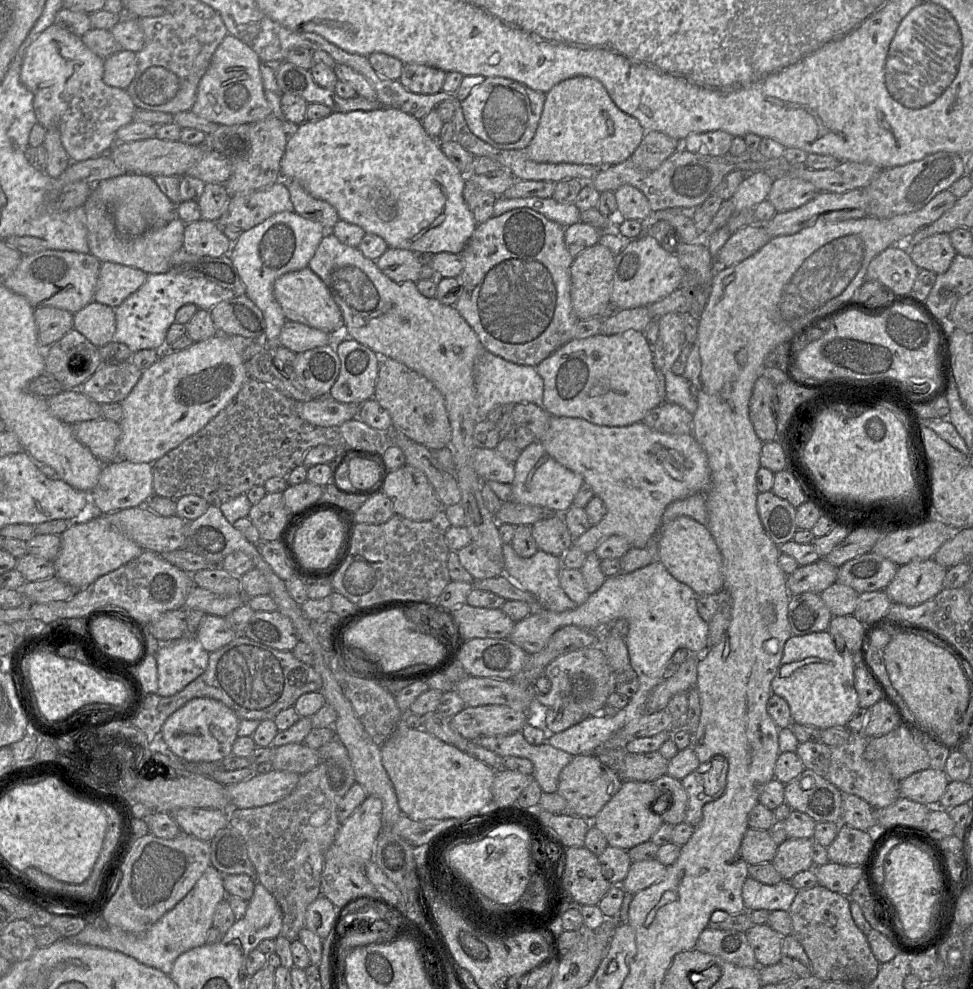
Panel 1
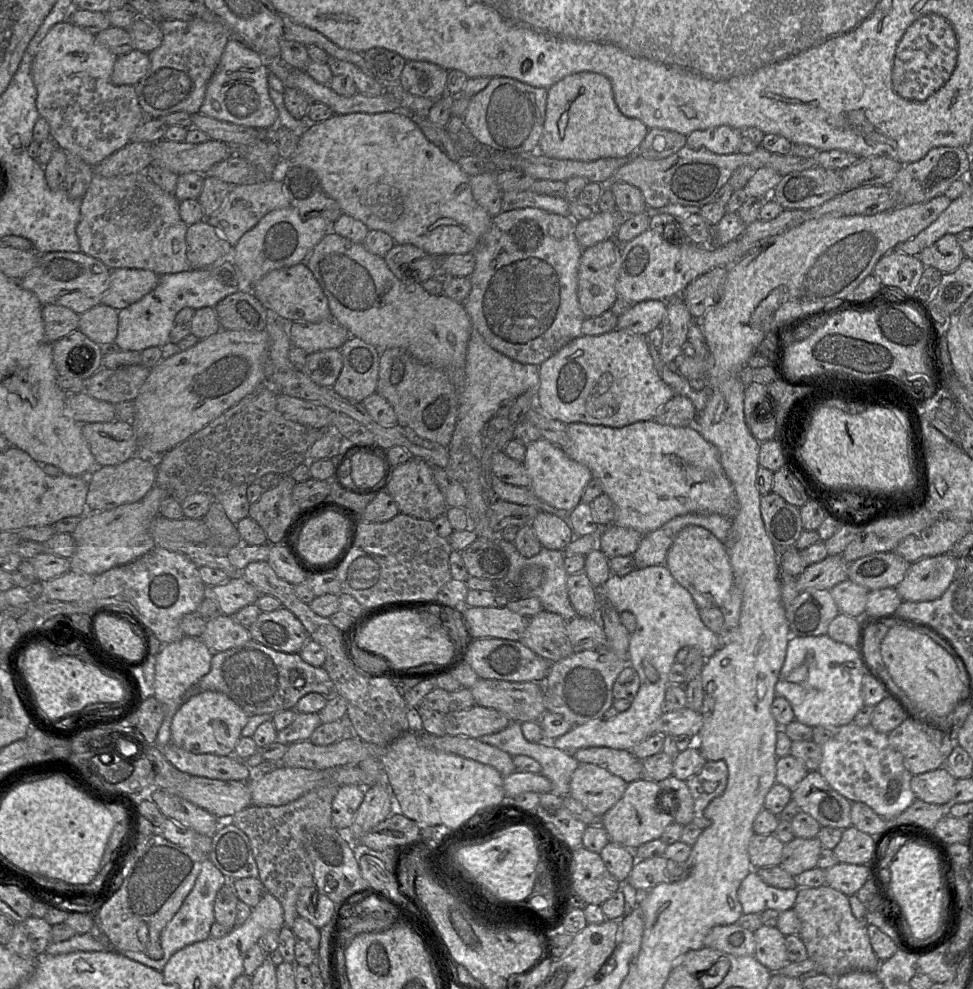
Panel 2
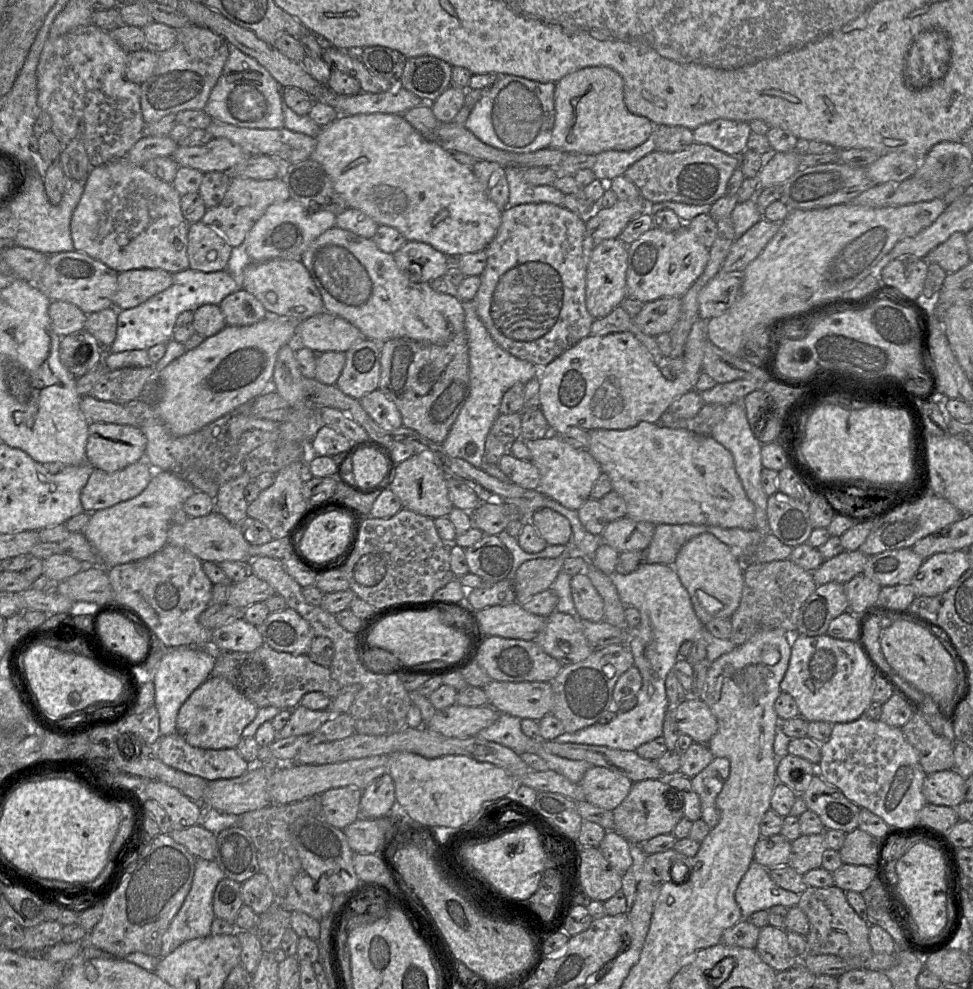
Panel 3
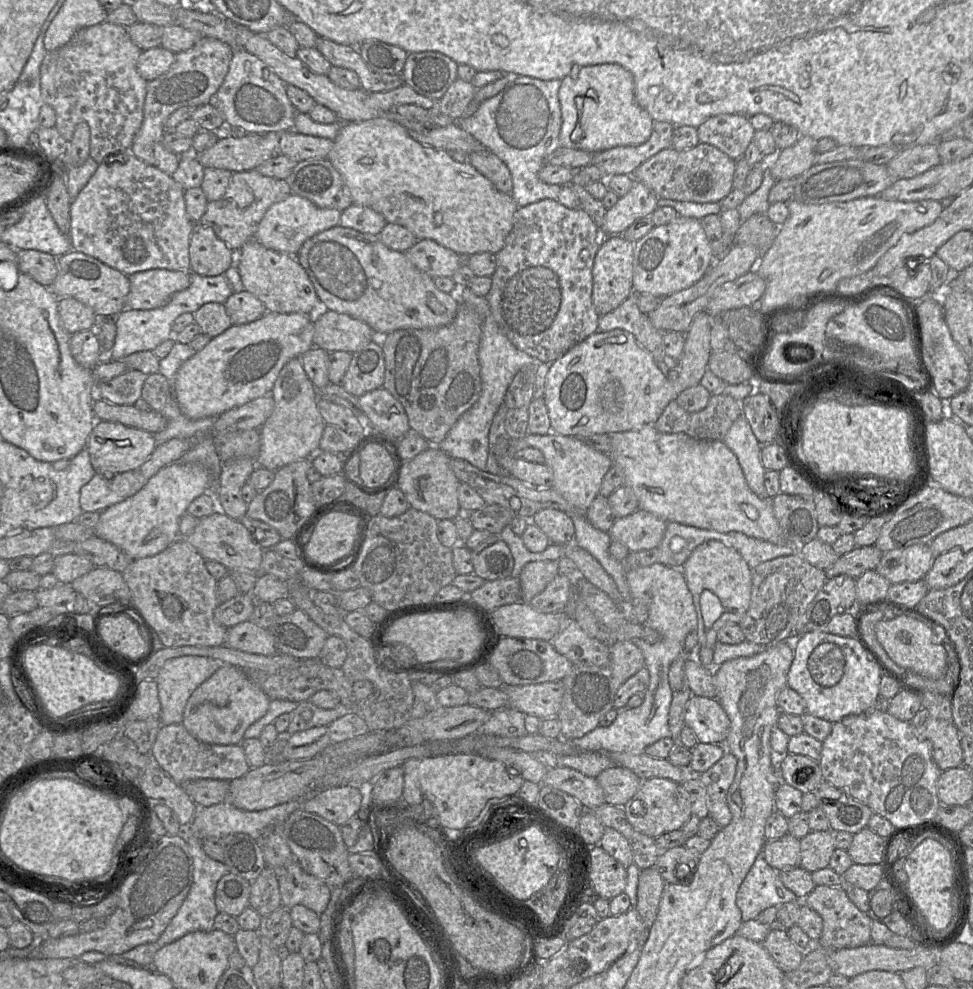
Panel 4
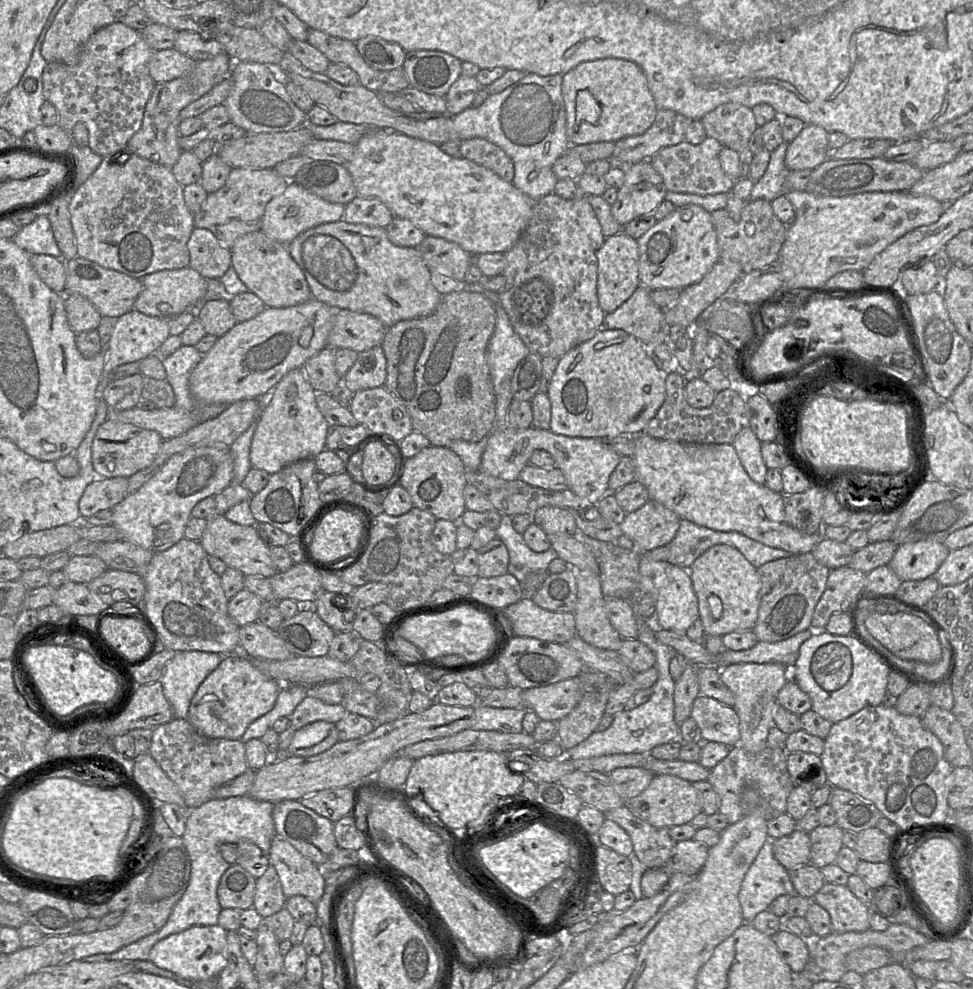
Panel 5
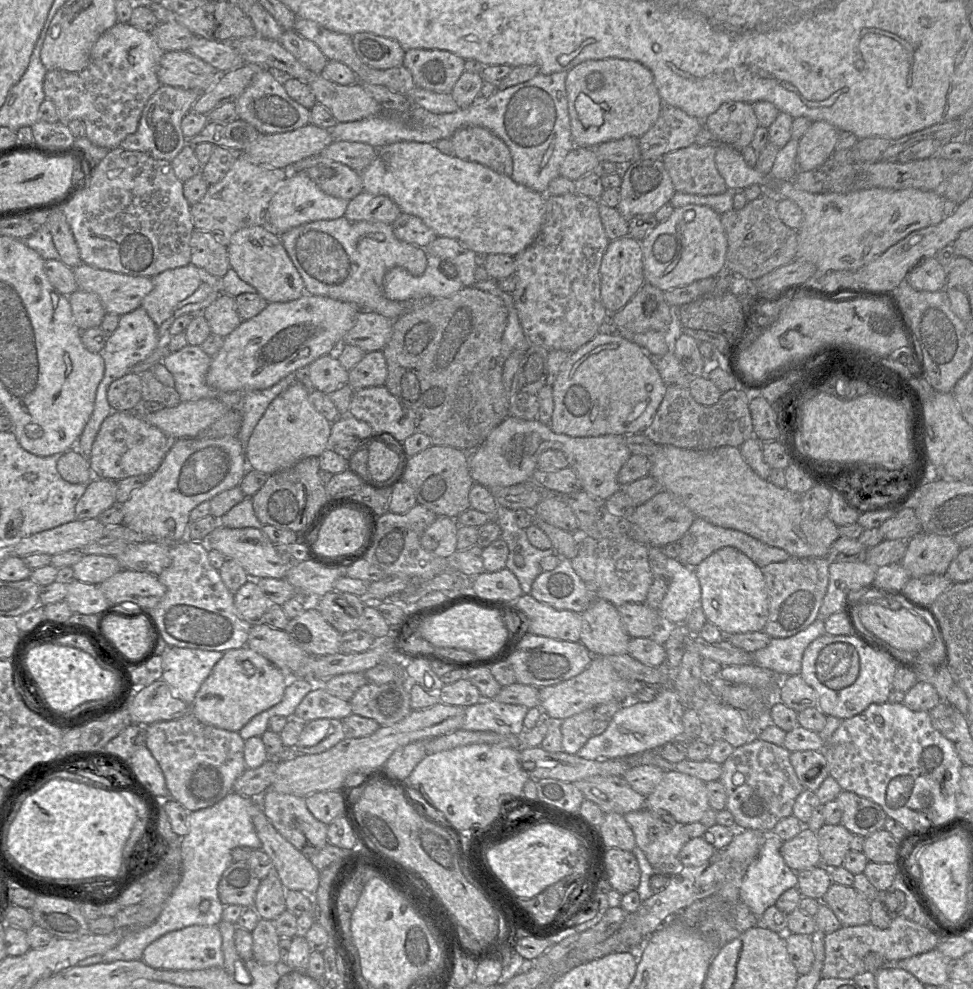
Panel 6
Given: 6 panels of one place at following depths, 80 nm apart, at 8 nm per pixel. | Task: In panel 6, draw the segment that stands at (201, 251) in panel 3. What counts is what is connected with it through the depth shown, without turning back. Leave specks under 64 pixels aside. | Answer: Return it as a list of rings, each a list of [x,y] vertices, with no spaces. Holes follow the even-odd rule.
[[[194,228],[190,239],[191,264],[221,279],[230,268],[227,246],[217,242],[207,231]]]

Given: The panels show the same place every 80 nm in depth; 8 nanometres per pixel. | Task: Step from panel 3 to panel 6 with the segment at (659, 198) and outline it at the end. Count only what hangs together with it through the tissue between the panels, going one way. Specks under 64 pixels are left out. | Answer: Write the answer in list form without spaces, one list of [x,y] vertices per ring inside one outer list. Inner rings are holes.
[[[693,143],[664,154],[661,159],[675,190],[698,195],[725,193],[728,187],[716,167],[716,151],[717,143]]]

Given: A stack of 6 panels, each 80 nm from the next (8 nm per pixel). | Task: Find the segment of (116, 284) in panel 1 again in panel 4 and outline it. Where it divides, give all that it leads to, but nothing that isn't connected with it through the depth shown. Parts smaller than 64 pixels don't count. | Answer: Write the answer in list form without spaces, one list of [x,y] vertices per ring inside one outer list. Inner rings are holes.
[[[151,269],[128,276],[130,292],[126,308],[153,310],[165,305],[177,292],[190,285],[191,271]]]

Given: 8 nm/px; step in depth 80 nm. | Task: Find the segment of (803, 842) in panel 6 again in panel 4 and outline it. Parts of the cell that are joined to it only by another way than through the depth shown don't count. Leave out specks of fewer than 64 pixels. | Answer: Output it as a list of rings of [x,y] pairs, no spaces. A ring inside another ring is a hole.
[[[786,834],[766,841],[762,854],[766,862],[776,870],[797,867],[800,864],[800,839]]]

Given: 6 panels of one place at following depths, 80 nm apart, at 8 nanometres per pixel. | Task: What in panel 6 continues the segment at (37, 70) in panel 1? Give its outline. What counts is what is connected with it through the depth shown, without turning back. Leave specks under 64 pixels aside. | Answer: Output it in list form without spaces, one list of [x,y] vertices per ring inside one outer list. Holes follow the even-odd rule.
[[[117,22],[98,38],[91,49],[89,65],[84,70],[49,70],[45,75],[43,90],[46,98],[55,104],[61,123],[68,125],[74,119],[83,121],[86,137],[94,145],[112,150],[120,147],[128,135],[136,132],[147,101],[160,88],[157,69],[164,53],[149,32]]]

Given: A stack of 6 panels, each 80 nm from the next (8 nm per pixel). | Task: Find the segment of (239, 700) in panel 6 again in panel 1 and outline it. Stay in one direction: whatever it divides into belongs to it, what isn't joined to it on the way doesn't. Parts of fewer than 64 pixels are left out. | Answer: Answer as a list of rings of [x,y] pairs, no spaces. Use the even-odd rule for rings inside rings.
[[[196,697],[172,713],[161,727],[163,750],[184,762],[218,762],[232,755],[232,746],[238,738],[240,718],[223,702]]]

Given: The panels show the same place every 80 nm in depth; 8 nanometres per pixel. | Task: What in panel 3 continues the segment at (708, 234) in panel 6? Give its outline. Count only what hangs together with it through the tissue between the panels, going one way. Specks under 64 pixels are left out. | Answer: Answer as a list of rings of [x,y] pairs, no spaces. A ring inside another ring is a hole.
[[[685,224],[675,232],[651,228],[628,245],[627,297],[643,303],[665,297],[681,298],[703,273],[708,260],[709,249],[698,242]]]

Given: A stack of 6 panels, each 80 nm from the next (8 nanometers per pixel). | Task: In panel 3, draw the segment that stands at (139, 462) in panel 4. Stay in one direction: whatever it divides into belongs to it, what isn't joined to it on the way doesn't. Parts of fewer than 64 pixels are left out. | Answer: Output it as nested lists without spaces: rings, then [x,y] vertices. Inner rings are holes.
[[[90,423],[86,462],[94,469],[116,472],[145,458],[147,439],[139,426]]]

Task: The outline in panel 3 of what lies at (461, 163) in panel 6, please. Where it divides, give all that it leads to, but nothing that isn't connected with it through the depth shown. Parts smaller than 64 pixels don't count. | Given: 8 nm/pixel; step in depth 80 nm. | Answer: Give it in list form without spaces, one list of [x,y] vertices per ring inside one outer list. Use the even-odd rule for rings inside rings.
[[[365,113],[356,115],[341,115],[332,123],[323,126],[315,137],[316,147],[309,157],[320,163],[332,180],[334,189],[346,201],[348,207],[356,208],[370,218],[379,226],[387,225],[397,229],[407,241],[424,242],[436,250],[442,252],[449,258],[457,258],[467,253],[482,251],[495,237],[501,224],[502,211],[488,197],[483,186],[478,181],[473,170],[459,163],[453,153],[442,148],[438,143],[427,140],[419,133],[402,114],[393,113]]]

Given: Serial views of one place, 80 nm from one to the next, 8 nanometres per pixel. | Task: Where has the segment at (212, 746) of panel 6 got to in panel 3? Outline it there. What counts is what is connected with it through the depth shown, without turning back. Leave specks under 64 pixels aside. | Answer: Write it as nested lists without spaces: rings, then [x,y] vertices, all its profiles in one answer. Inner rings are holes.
[[[177,732],[165,736],[160,735],[156,746],[159,758],[164,764],[184,773],[199,776],[207,781],[237,778],[252,767],[236,748],[213,750],[194,747],[188,744]]]

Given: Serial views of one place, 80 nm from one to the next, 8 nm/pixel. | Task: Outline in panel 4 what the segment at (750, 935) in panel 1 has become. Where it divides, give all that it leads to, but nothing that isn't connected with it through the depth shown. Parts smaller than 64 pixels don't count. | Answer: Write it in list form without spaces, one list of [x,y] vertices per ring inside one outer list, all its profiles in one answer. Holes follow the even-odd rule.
[[[771,927],[762,945],[784,973],[797,969],[805,953],[796,947],[783,927]]]

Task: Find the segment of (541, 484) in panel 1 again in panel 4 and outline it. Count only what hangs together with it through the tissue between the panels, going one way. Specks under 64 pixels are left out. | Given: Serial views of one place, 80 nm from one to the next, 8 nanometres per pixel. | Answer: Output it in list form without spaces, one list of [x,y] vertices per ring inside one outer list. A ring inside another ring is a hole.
[[[552,432],[544,435],[526,434],[522,438],[513,439],[506,455],[516,456],[525,448],[537,448],[543,453],[545,464],[553,471],[553,489],[578,512],[585,512],[599,495],[603,477],[614,464],[610,455],[586,445],[577,437]]]

